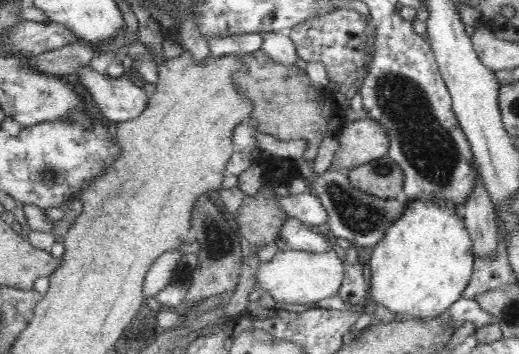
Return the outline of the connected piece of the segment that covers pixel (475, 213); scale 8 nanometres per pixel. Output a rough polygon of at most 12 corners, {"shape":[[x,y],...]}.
{"shape":[[472,153],[473,191],[458,209],[474,255],[497,249],[495,205]]}

